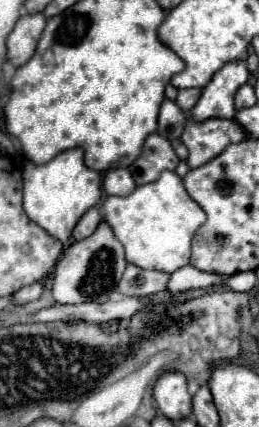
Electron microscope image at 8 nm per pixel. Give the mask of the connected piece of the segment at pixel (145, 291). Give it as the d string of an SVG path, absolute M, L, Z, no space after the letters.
M127 265L123 279L119 281L119 291L133 297L147 297L153 293L167 291L171 275L163 271L147 271L135 265Z

